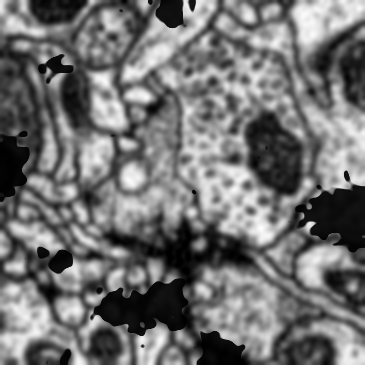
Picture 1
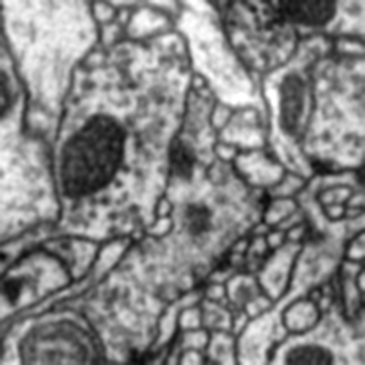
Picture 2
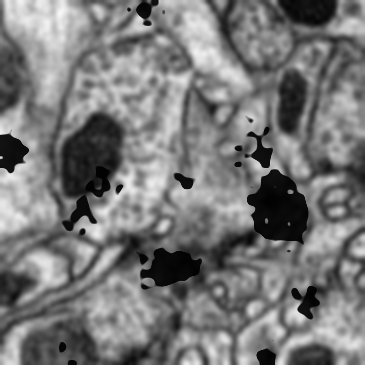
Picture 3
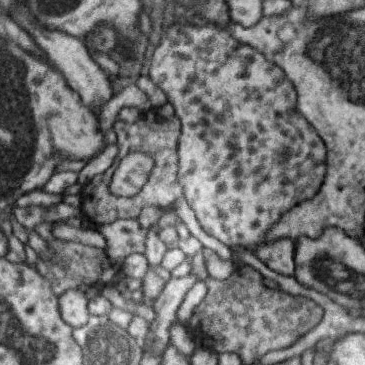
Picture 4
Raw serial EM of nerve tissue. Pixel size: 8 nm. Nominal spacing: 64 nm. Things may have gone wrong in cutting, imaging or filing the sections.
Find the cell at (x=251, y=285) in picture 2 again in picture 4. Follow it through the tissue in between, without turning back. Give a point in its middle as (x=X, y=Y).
(x=136, y=266)

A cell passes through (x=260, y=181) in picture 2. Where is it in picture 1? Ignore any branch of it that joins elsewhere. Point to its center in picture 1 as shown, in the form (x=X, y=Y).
(x=96, y=157)

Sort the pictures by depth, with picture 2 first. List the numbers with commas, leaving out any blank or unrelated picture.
2, 3, 1, 4

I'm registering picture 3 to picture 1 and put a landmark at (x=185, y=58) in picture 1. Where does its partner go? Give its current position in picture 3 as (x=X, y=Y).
(x=179, y=58)

